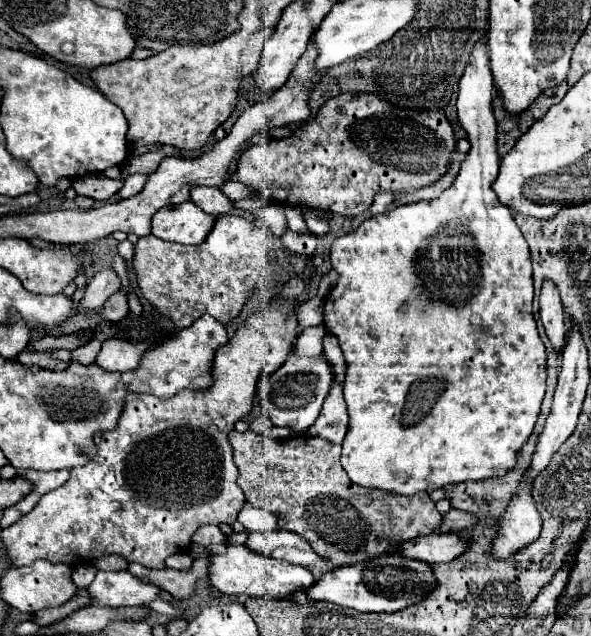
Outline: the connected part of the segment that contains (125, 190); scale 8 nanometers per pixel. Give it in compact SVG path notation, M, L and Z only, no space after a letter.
M144 173L128 175L128 179L124 181L124 187L118 191L118 193L120 193L120 197L122 197L122 199L128 199L128 197L138 195L138 193L144 189L146 181L148 181L148 175L144 175Z

